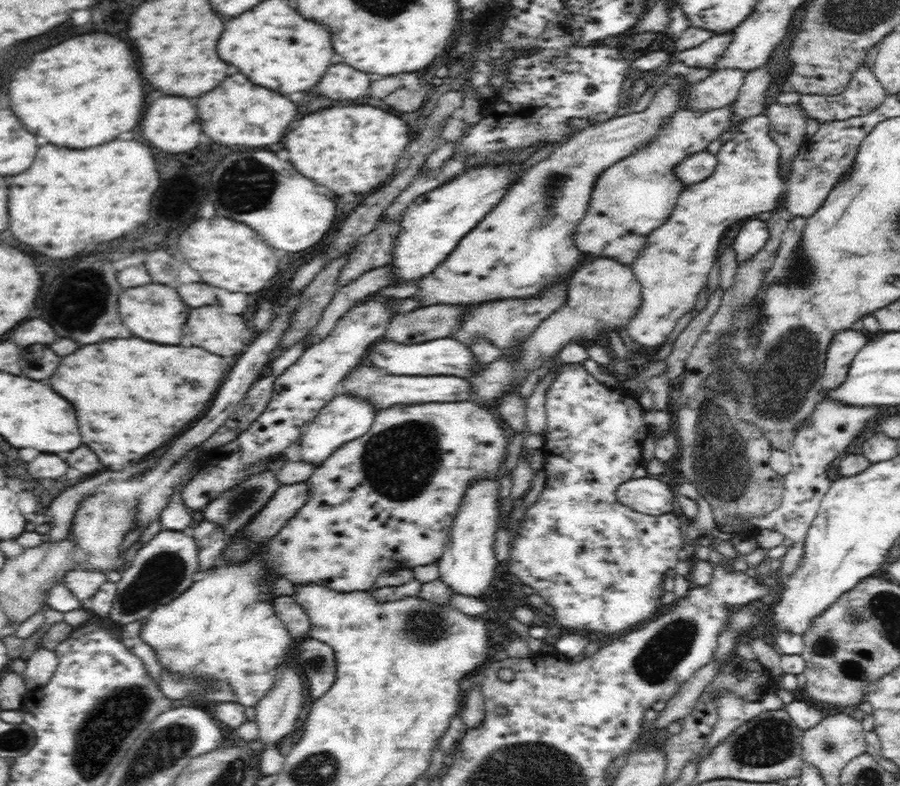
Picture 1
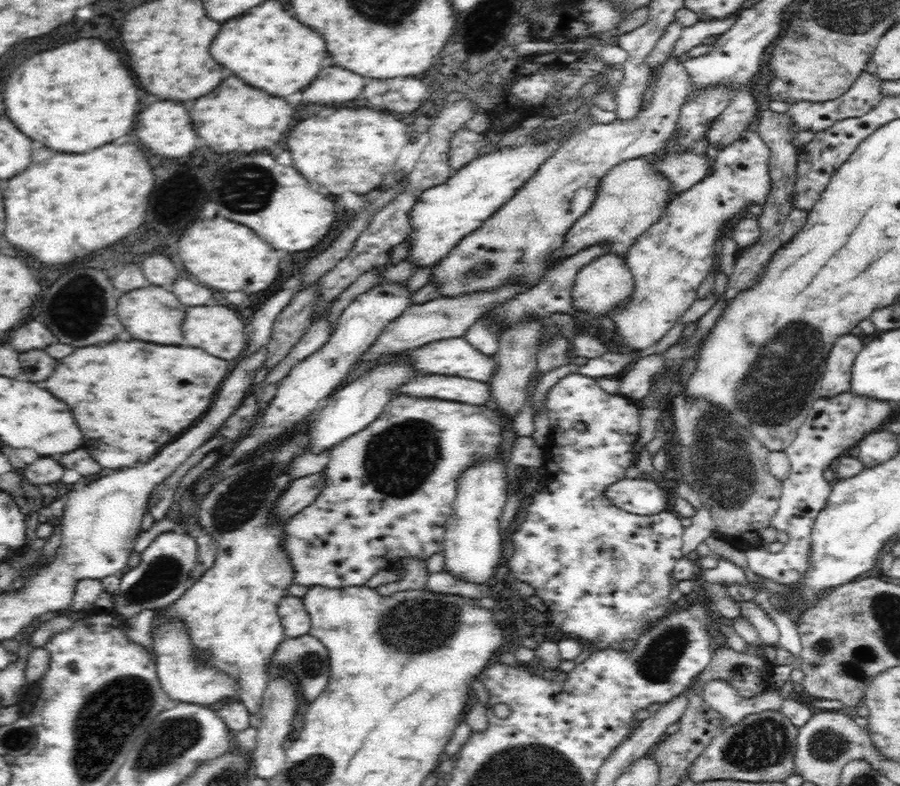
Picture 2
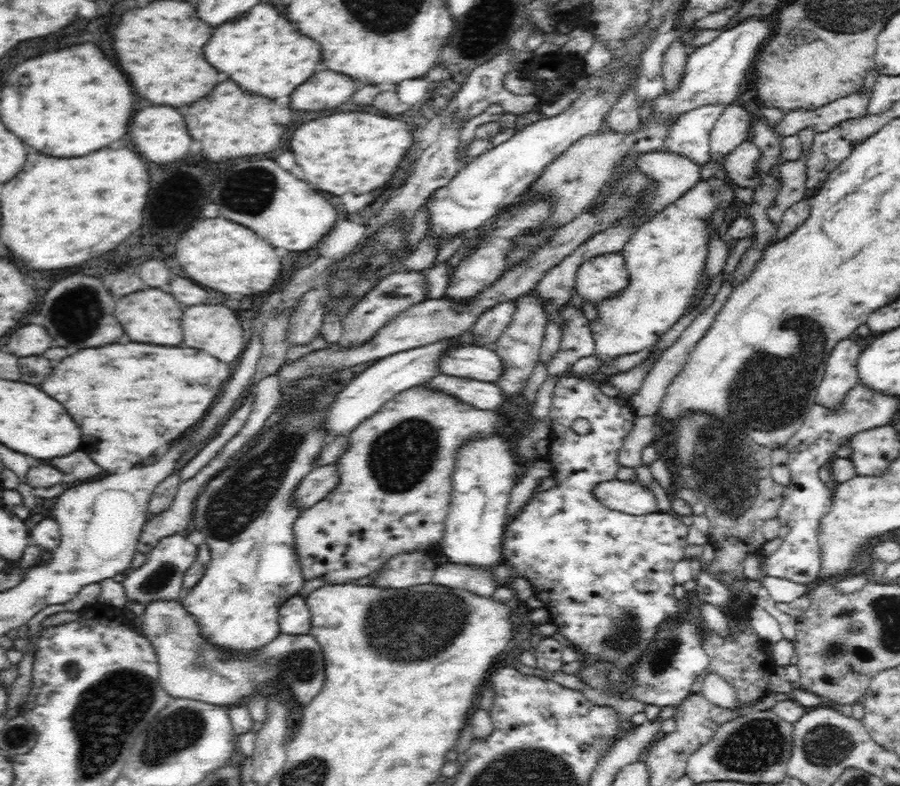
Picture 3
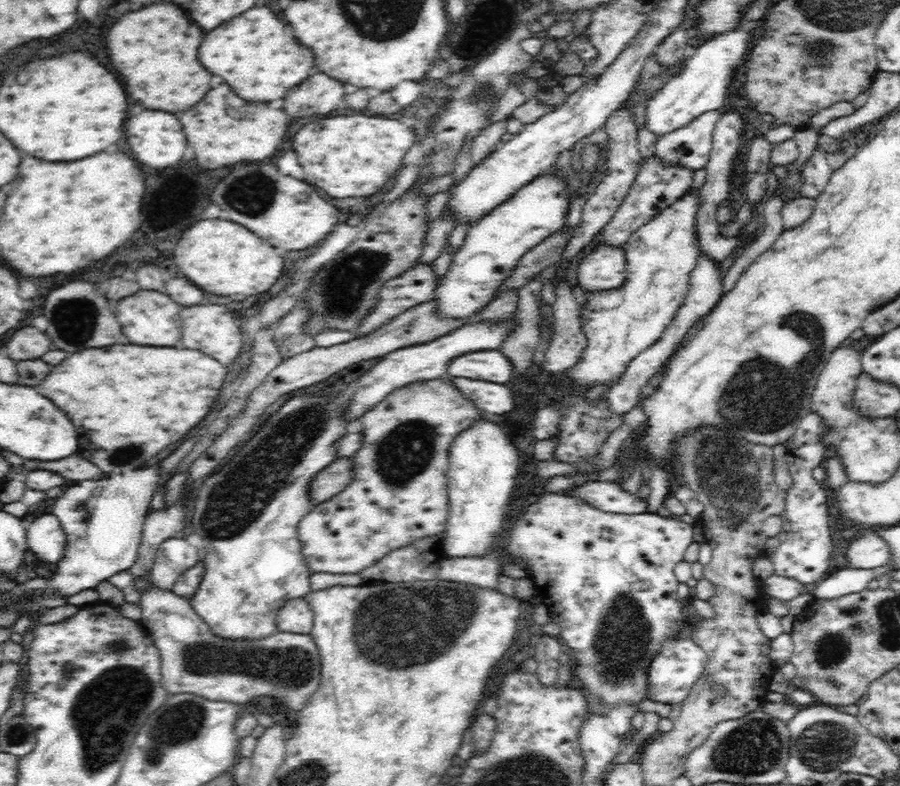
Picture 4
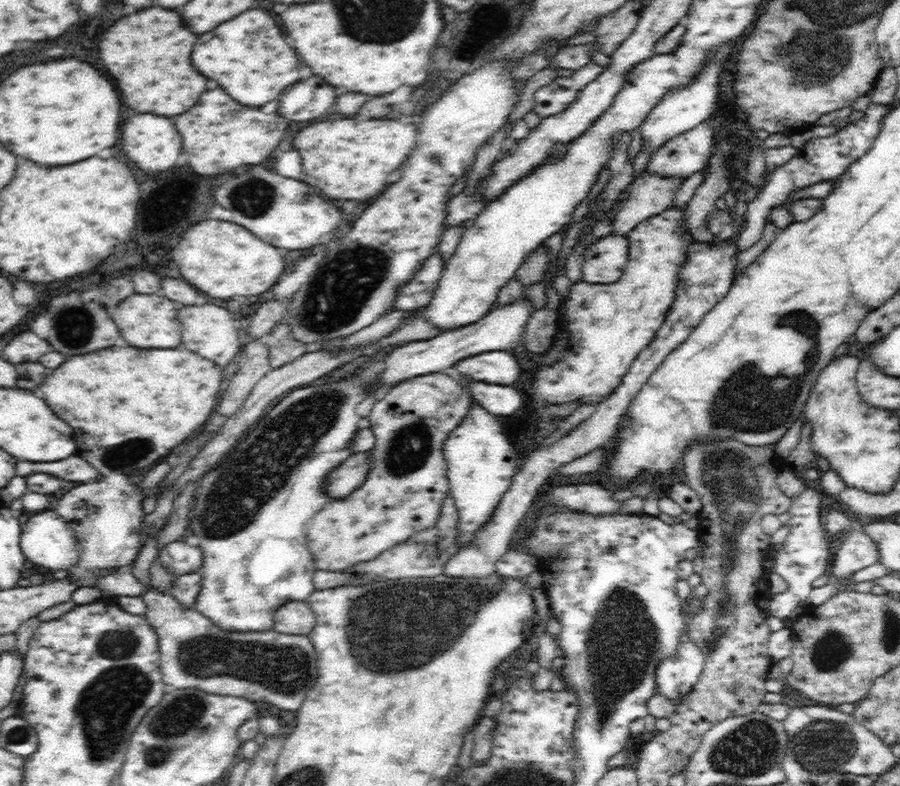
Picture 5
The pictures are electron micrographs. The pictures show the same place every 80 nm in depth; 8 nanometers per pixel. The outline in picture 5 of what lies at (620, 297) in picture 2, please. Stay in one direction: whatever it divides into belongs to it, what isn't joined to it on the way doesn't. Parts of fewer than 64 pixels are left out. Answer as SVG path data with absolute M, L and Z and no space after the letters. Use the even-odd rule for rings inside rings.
M616 234L598 238L585 252L582 281L612 284L621 279L628 262L628 240Z

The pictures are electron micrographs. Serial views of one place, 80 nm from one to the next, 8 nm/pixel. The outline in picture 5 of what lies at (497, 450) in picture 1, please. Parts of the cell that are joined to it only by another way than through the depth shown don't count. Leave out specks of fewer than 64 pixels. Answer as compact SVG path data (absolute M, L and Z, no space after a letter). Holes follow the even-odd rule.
M441 372L405 381L382 394L368 414L376 441L375 447L370 450L370 472L366 482L348 496L331 499L306 524L306 546L314 557L317 570L345 573L356 564L376 558L395 544L437 523L442 501L449 493L443 444L449 432L459 425L468 412L471 405L470 391L456 382L454 377Z

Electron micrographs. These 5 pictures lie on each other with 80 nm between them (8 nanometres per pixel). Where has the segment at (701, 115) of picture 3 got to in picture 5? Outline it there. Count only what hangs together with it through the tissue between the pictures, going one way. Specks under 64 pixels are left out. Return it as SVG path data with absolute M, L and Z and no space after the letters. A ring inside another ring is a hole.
M707 119L696 129L662 144L651 156L645 170L650 174L684 179L696 172L703 172L708 168L715 137L710 119Z

